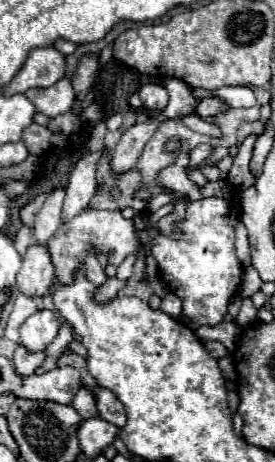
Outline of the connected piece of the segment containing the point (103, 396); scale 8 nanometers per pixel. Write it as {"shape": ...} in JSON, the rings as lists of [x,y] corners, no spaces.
{"shape":[[[96,388],[94,390],[94,398],[96,398],[96,406],[98,406],[98,416],[112,422],[114,426],[122,428],[126,424],[126,412],[122,402],[118,402],[118,398],[106,390],[106,388]]]}

